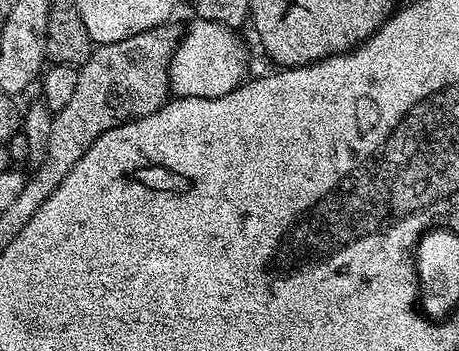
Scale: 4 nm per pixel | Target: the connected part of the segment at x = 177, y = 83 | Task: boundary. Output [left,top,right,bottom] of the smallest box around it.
[170,18,247,97]

